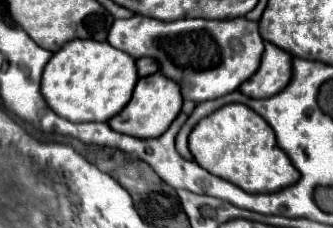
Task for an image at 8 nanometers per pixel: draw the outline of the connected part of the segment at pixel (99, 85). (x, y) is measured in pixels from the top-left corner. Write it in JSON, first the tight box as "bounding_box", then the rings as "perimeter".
{"bounding_box":[42,39,138,121],"perimeter":[[[74,39],[48,61],[42,75],[42,95],[48,107],[68,121],[108,121],[126,107],[136,83],[138,71],[134,57],[114,49],[110,43]]]}

